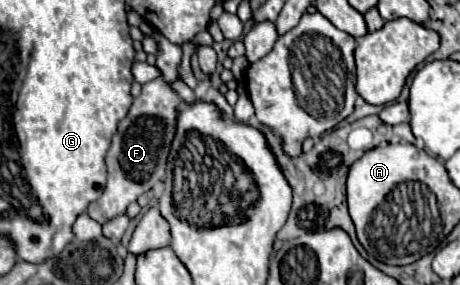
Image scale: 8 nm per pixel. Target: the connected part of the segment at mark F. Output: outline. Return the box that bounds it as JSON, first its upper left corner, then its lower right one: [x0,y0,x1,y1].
[86,32,182,224]

